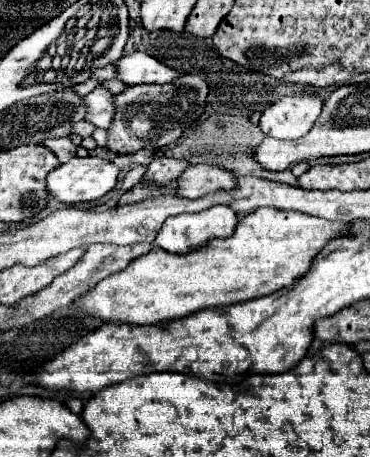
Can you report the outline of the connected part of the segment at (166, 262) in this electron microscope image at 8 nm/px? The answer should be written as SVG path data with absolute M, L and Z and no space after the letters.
M258 209L258 213L246 215L238 225L230 239L210 241L206 247L198 251L190 251L186 255L168 253L164 249L152 249L150 253L134 259L124 271L118 271L106 279L102 279L92 291L74 299L74 303L86 315L100 317L102 321L120 321L120 323L136 323L136 325L156 325L162 321L172 321L186 317L198 309L218 307L240 303L256 297L270 295L278 289L292 287L302 275L306 275L312 267L314 257L326 247L328 241L340 235L350 235L352 225L340 221L322 221L318 217L310 217L304 213L290 213L278 209Z

